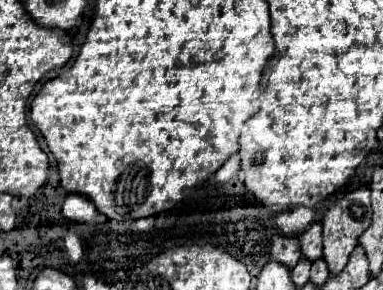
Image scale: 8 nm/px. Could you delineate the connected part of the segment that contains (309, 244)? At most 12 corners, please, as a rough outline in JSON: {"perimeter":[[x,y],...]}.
{"perimeter":[[310,224],[300,234],[302,256],[322,258],[322,226]]}

